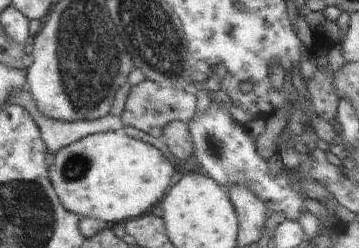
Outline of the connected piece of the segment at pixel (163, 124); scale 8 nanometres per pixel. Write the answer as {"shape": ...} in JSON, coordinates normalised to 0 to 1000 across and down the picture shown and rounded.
{"shape":[[[415,319],[370,343],[359,367],[334,480],[343,508],[370,508],[421,548],[451,548],[462,512],[487,488],[526,496],[543,468],[549,399],[543,379],[471,347],[448,347]]]}

